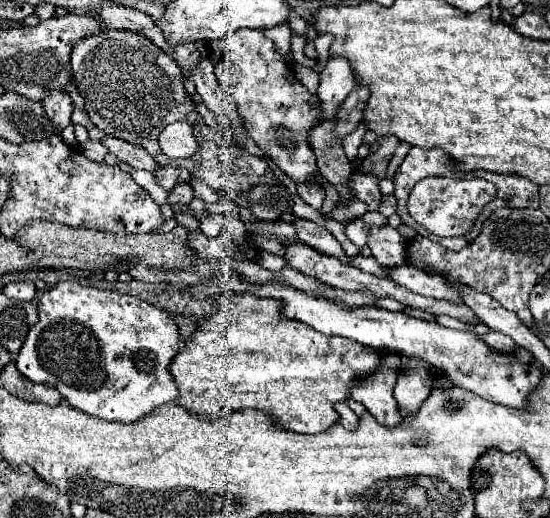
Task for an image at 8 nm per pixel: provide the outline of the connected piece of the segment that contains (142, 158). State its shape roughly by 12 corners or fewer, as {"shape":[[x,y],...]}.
{"shape":[[105,136],[111,154],[137,170],[155,174],[159,166],[141,146]]}

